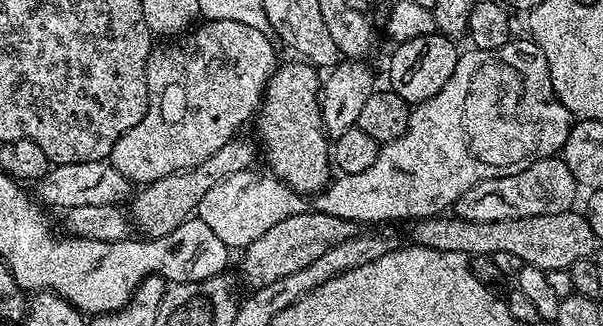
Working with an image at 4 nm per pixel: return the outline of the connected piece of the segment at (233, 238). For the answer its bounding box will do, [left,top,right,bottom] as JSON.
[196,169,293,251]

